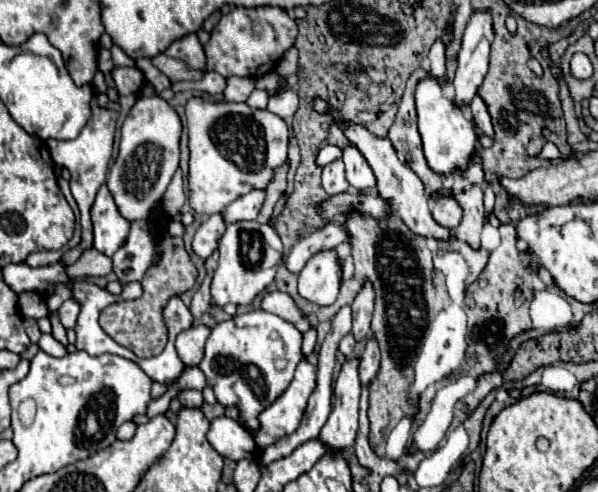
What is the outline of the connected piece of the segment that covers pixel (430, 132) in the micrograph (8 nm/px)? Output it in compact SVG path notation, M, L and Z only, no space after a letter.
M427 75L425 79L421 79L415 89L415 105L417 105L417 117L419 117L419 133L423 139L423 151L425 151L425 159L429 167L441 175L447 175L449 171L457 167L467 167L477 141L475 125L473 121L465 119L461 107L457 107L453 99L445 97L443 81L439 81L433 75Z

